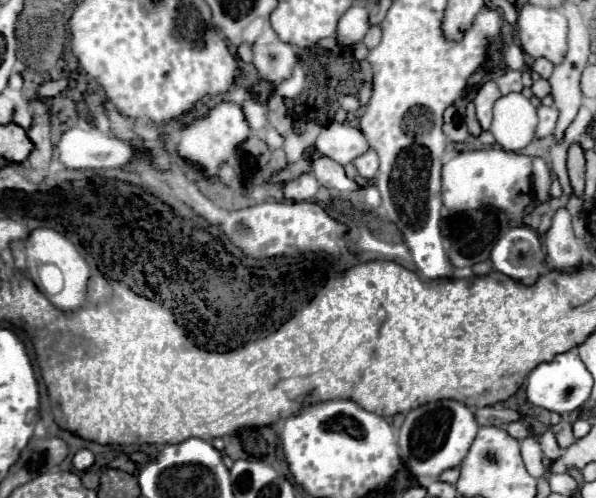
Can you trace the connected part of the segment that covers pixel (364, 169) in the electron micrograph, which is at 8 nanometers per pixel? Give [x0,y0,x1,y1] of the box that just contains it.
[353,150,379,180]

